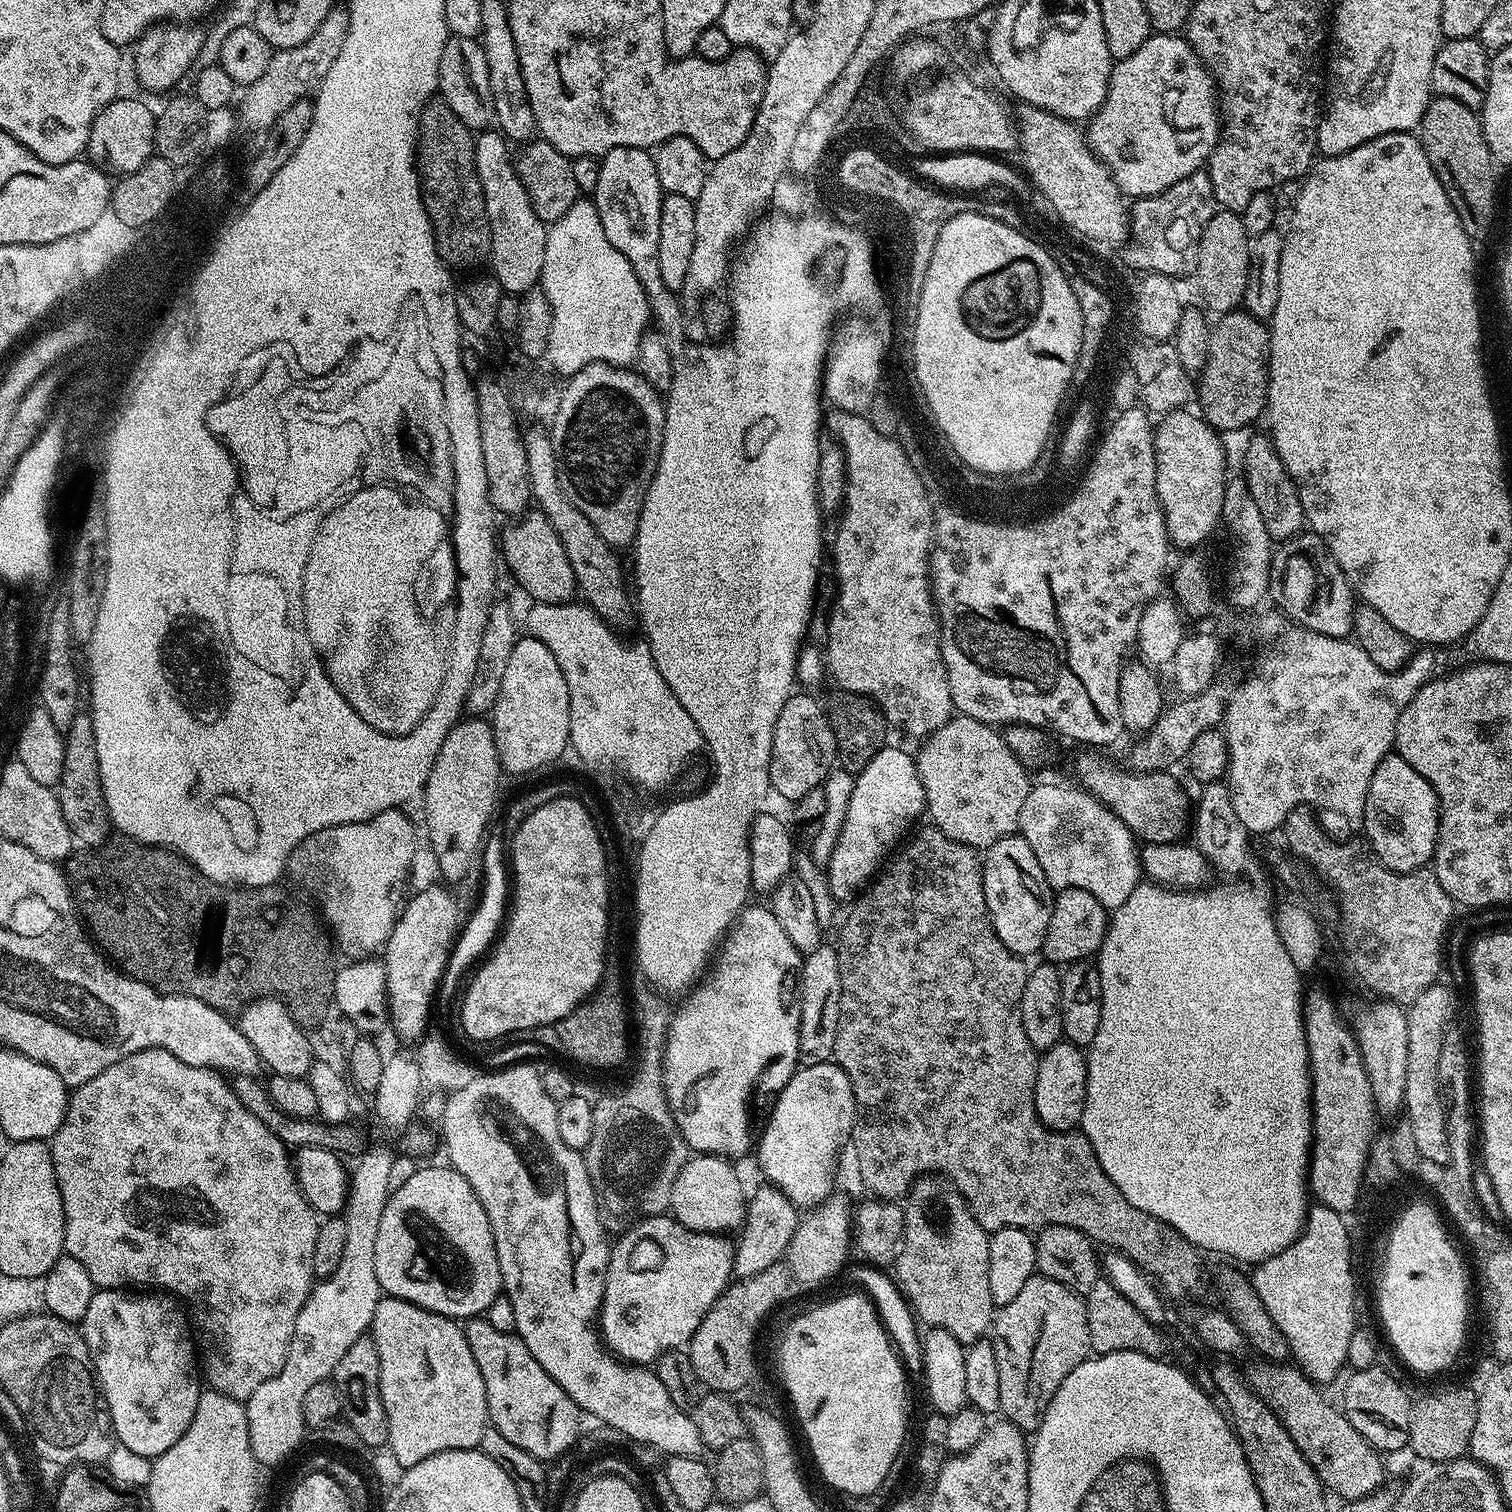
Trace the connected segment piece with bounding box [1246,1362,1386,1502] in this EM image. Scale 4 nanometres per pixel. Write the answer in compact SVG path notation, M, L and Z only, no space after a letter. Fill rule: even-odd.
M1288 1362L1256 1363L1260 1364L1254 1365L1250 1370L1247 1369L1248 1384L1254 1390L1254 1394L1258 1394L1258 1398L1262 1398L1262 1402L1266 1402L1266 1406L1270 1406L1270 1410L1280 1419L1282 1426L1290 1434L1290 1438L1294 1438L1298 1450L1302 1450L1302 1454L1318 1474L1320 1483L1324 1485L1325 1489L1331 1495L1333 1492L1334 1495L1341 1496L1339 1499L1344 1502L1361 1500L1369 1496L1371 1492L1377 1492L1386 1480L1381 1453L1377 1452L1370 1442L1366 1442L1366 1438L1362 1438L1362 1434L1358 1434L1358 1430L1354 1430L1354 1426L1350 1426L1348 1417L1344 1415L1343 1411L1338 1410L1337 1405L1335 1408L1320 1393L1323 1391L1306 1373L1301 1372L1299 1367Z

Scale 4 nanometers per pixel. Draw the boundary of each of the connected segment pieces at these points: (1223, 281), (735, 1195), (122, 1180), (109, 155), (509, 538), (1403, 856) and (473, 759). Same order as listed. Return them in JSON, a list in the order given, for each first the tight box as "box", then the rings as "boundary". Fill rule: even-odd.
[{"box":[1194,209,1251,315],"boundary":[[[1219,209],[1211,216],[1210,221],[1206,224],[1206,229],[1202,232],[1202,238],[1199,239],[1198,266],[1194,273],[1194,281],[1196,280],[1200,294],[1202,296],[1201,303],[1207,311],[1214,311],[1217,315],[1223,315],[1226,312],[1235,311],[1244,300],[1246,286],[1249,282],[1249,246],[1251,237],[1247,230],[1243,217],[1236,212],[1228,209]]]},{"box":[670,1154,746,1233],"boundary":[[[711,1154],[693,1155],[682,1166],[678,1178],[674,1178],[674,1190],[670,1194],[670,1215],[682,1226],[695,1232],[731,1233],[731,1228],[744,1227],[746,1191],[740,1185],[740,1176],[723,1156]]]},{"box":[50,1048,322,1402],"boundary":[[[161,1048],[130,1054],[130,1058],[122,1058],[122,1062],[106,1066],[102,1074],[94,1074],[90,1082],[71,1093],[64,1121],[55,1136],[51,1137],[50,1147],[58,1190],[62,1194],[64,1250],[86,1266],[86,1274],[90,1274],[97,1289],[124,1290],[136,1286],[132,1284],[153,1284],[156,1287],[153,1289],[163,1290],[183,1301],[194,1321],[198,1360],[202,1365],[203,1379],[211,1391],[247,1402],[250,1394],[254,1394],[262,1382],[270,1382],[270,1378],[282,1371],[286,1366],[286,1354],[290,1354],[290,1342],[294,1338],[294,1322],[298,1322],[298,1314],[314,1287],[314,1242],[318,1242],[322,1220],[310,1202],[306,1202],[298,1186],[288,1145],[262,1126],[262,1122],[258,1122],[258,1118],[254,1118],[246,1106],[242,1106],[238,1094],[221,1073],[213,1068],[186,1066],[182,1058],[174,1058],[174,1054]]]},{"box":[86,98,157,177],"boundary":[[[123,98],[111,100],[94,118],[86,149],[87,159],[95,164],[101,172],[105,174],[116,172],[117,177],[127,176],[129,172],[138,170],[155,153],[156,118],[157,113],[155,111],[151,112],[140,100],[123,100]]]},{"box":[498,510,578,604],"boundary":[[[539,510],[529,511],[519,517],[508,529],[498,536],[498,552],[509,573],[517,584],[526,590],[528,595],[538,604],[567,604],[577,595],[578,589],[574,570],[570,570],[570,558],[566,558],[566,550],[562,550],[562,542],[558,542],[558,534],[554,534],[554,526]]]},{"box":[1362,754,1440,872],"boundary":[[[1390,754],[1378,762],[1370,790],[1366,790],[1366,810],[1362,829],[1368,835],[1367,847],[1380,861],[1395,872],[1418,872],[1436,854],[1436,839],[1440,829],[1440,799],[1434,786],[1410,766],[1401,756]]]},{"box":[422,718,502,881],"boundary":[[[484,718],[461,719],[445,735],[422,793],[428,844],[436,855],[436,864],[445,881],[462,879],[471,870],[472,859],[477,859],[489,831],[492,811],[496,808],[500,776],[502,769],[491,723]]]}]

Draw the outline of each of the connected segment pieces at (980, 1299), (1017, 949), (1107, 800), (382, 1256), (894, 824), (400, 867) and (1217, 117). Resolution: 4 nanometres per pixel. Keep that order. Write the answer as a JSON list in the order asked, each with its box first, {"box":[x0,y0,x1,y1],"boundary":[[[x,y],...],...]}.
[{"box":[894,1174,994,1346],"boundary":[[[939,1174],[917,1176],[916,1181],[912,1183],[912,1187],[908,1189],[907,1196],[903,1197],[902,1207],[904,1210],[904,1235],[900,1238],[894,1261],[894,1269],[896,1268],[894,1280],[896,1284],[903,1292],[904,1299],[911,1305],[911,1309],[915,1313],[915,1319],[921,1325],[946,1330],[950,1334],[954,1334],[954,1338],[958,1338],[960,1343],[965,1346],[974,1343],[975,1340],[981,1339],[991,1329],[994,1319],[994,1305],[990,1298],[990,1242],[988,1241],[990,1233],[980,1225],[978,1218],[974,1218],[970,1206],[962,1198],[960,1191],[949,1180],[945,1180]]]},{"box":[982,834,1054,958],"boundary":[[[1019,834],[998,838],[998,842],[994,842],[994,846],[990,846],[983,853],[982,863],[986,906],[994,934],[998,934],[1006,950],[1010,950],[1018,957],[1029,958],[1028,956],[1034,955],[1035,952],[1037,955],[1044,947],[1046,926],[1050,926],[1054,890],[1046,882],[1046,874],[1042,874],[1042,865],[1038,863],[1034,850],[1030,850],[1030,842],[1026,842],[1026,838]]]},{"box":[1076,750,1190,844],"boundary":[[[1084,750],[1080,757],[1076,760],[1076,776],[1079,787],[1083,791],[1089,792],[1095,796],[1097,800],[1101,800],[1107,808],[1110,809],[1118,818],[1122,818],[1122,822],[1131,830],[1132,835],[1137,841],[1147,844],[1175,844],[1185,839],[1184,831],[1190,828],[1190,804],[1188,808],[1188,796],[1180,789],[1180,784],[1171,775],[1168,770],[1158,772],[1137,772],[1135,770],[1127,770],[1119,768],[1116,764],[1111,764],[1104,756],[1099,756],[1099,751]]]},{"box":[374,1168,502,1322],"boundary":[[[420,1168],[412,1172],[394,1191],[382,1210],[378,1242],[374,1242],[374,1270],[378,1274],[381,1293],[397,1296],[414,1306],[467,1322],[487,1313],[490,1302],[502,1295],[498,1250],[490,1230],[490,1218],[478,1202],[478,1194],[455,1168]]]},{"box":[826,746,925,901],"boundary":[[[891,746],[881,748],[855,777],[846,818],[836,844],[827,853],[826,875],[833,899],[851,901],[881,871],[886,857],[905,839],[904,831],[925,812],[924,791],[913,753]]]},{"box":[287,808,416,958],"boundary":[[[391,808],[366,822],[318,830],[318,834],[306,836],[292,851],[288,860],[287,875],[292,875],[320,903],[319,915],[326,921],[334,937],[335,947],[339,951],[341,948],[348,958],[368,958],[379,953],[396,925],[396,918],[402,907],[400,891],[404,888],[404,879],[416,856],[416,828],[406,813],[407,811]]]},{"box":[1086,34,1222,198],"boundary":[[[1150,34],[1146,38],[1146,42],[1142,42],[1142,46],[1138,46],[1138,50],[1134,50],[1134,54],[1130,54],[1130,58],[1122,58],[1115,61],[1112,66],[1108,93],[1104,99],[1104,104],[1086,124],[1086,139],[1089,148],[1108,167],[1114,182],[1118,185],[1120,191],[1124,193],[1125,197],[1128,198],[1153,196],[1170,186],[1174,186],[1174,182],[1182,182],[1182,178],[1201,171],[1207,165],[1208,159],[1212,157],[1212,151],[1215,150],[1216,143],[1220,141],[1221,135],[1222,108],[1218,103],[1216,81],[1212,79],[1212,74],[1208,71],[1208,67],[1200,61],[1199,54],[1189,46],[1187,39],[1180,34]]]}]

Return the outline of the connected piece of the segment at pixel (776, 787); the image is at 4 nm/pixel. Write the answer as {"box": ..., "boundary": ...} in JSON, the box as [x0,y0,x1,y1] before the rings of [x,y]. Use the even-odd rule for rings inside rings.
{"box":[768,696,837,802],"boundary":[[[789,696],[778,713],[778,722],[774,722],[774,746],[770,750],[768,767],[771,791],[789,802],[798,801],[810,790],[823,785],[837,760],[836,739],[825,705],[812,696]]]}

